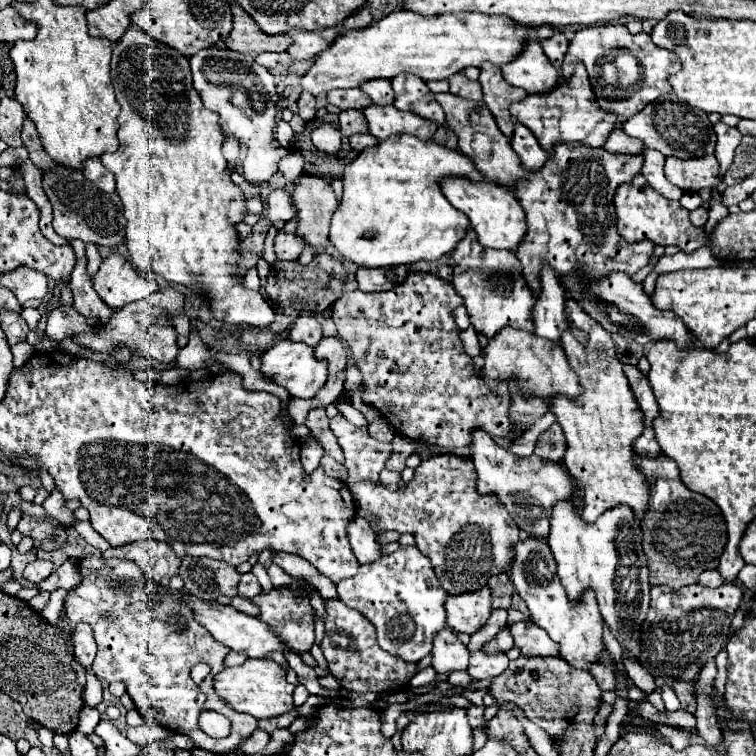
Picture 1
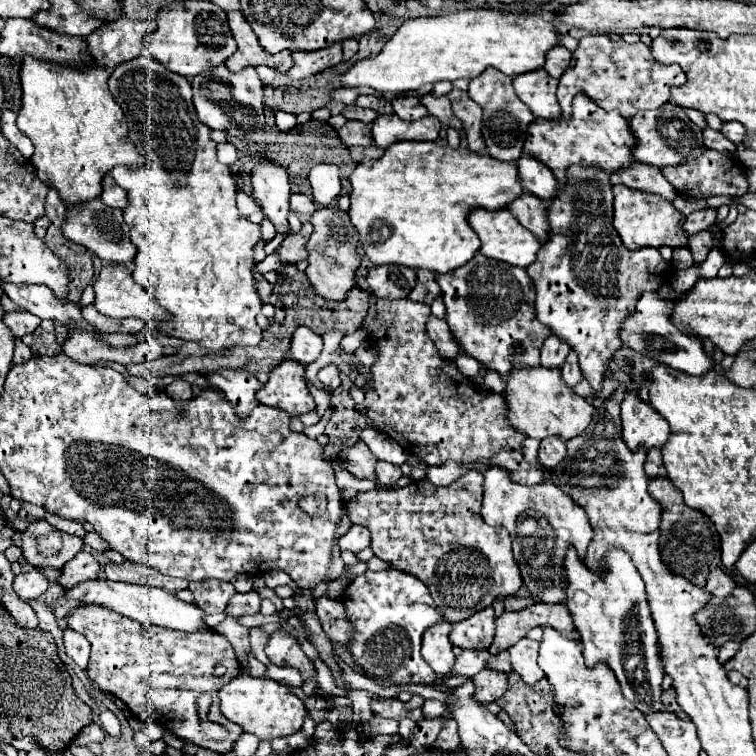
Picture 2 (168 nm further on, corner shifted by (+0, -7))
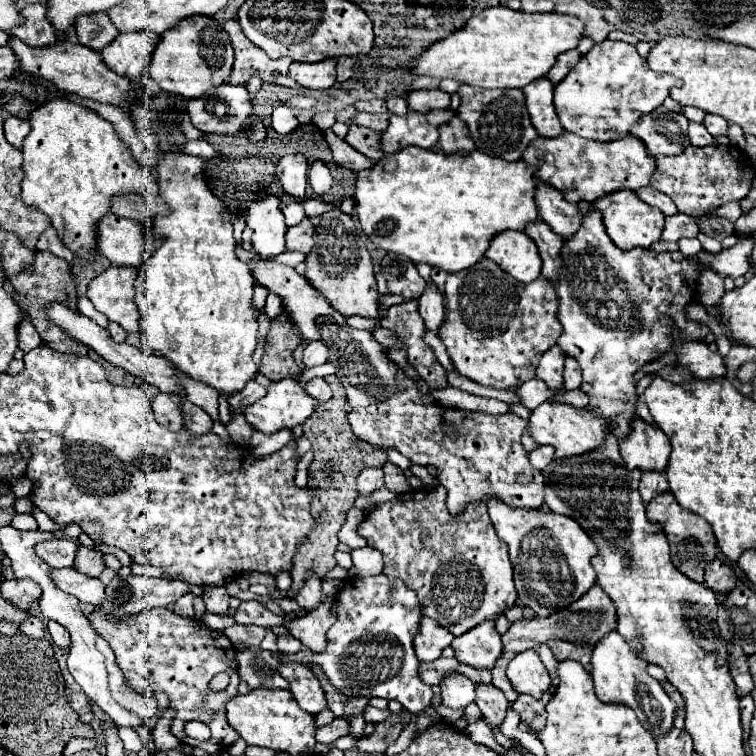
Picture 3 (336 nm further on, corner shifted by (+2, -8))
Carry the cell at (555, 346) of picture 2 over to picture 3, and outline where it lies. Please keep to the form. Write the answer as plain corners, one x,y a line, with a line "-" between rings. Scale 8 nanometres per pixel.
552,346
548,352
542,354
538,364
538,378
546,382
548,388
562,386
562,368
564,368
564,352
558,346

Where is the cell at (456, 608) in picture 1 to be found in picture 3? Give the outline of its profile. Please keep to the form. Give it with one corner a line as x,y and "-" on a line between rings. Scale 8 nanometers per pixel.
484,620
476,628
456,636
452,640
456,660
476,668
492,668
502,652
500,634
496,632
494,620

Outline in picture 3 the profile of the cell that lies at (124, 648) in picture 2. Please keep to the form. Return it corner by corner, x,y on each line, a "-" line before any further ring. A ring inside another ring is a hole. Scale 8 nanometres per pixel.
165,607
150,608
124,618
114,618
96,608
88,614
88,620
114,650
116,664
122,670
130,690
136,690
140,694
152,694
154,690
160,690
168,696
170,708
174,708
176,712
170,730
180,742
202,748
208,754
216,754
224,752
240,738
238,732
234,732
234,728
230,728
230,724
226,722
224,712
224,704
238,692
240,678
234,662
236,652
232,648
232,642
222,632
210,630
194,618
182,618
-
218,672
228,672
230,684
226,690
214,692
210,688
210,680
-
188,720
204,722
212,730
212,738
204,742
188,738
184,734
184,724

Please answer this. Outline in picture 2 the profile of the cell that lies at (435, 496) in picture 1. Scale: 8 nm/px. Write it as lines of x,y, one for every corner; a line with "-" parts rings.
468,471
458,481
448,487
436,487
422,481
412,481
400,489
374,489
358,493
348,503
348,515
354,525
364,525
372,533
372,551
376,557
388,561
392,569
416,575
432,593
438,609
442,609
448,623
458,623
470,615
492,605
496,597
516,595
522,587
520,569
512,557
512,541
506,529
490,527
480,515
482,503
482,483
480,471

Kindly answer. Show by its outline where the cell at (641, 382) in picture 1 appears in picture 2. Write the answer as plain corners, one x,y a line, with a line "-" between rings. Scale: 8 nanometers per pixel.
628,389
622,401
622,439
626,445
630,445
630,451
636,451
640,445
644,445
646,449
662,449
668,437
670,437
668,423
650,405
642,403
636,391

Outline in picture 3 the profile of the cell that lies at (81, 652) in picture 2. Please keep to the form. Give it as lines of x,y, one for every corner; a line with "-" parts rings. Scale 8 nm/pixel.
54,620
48,622
48,632
52,636
52,640
60,646
60,648
70,648
72,646
72,640
68,636
68,630
62,626
62,624
56,624

